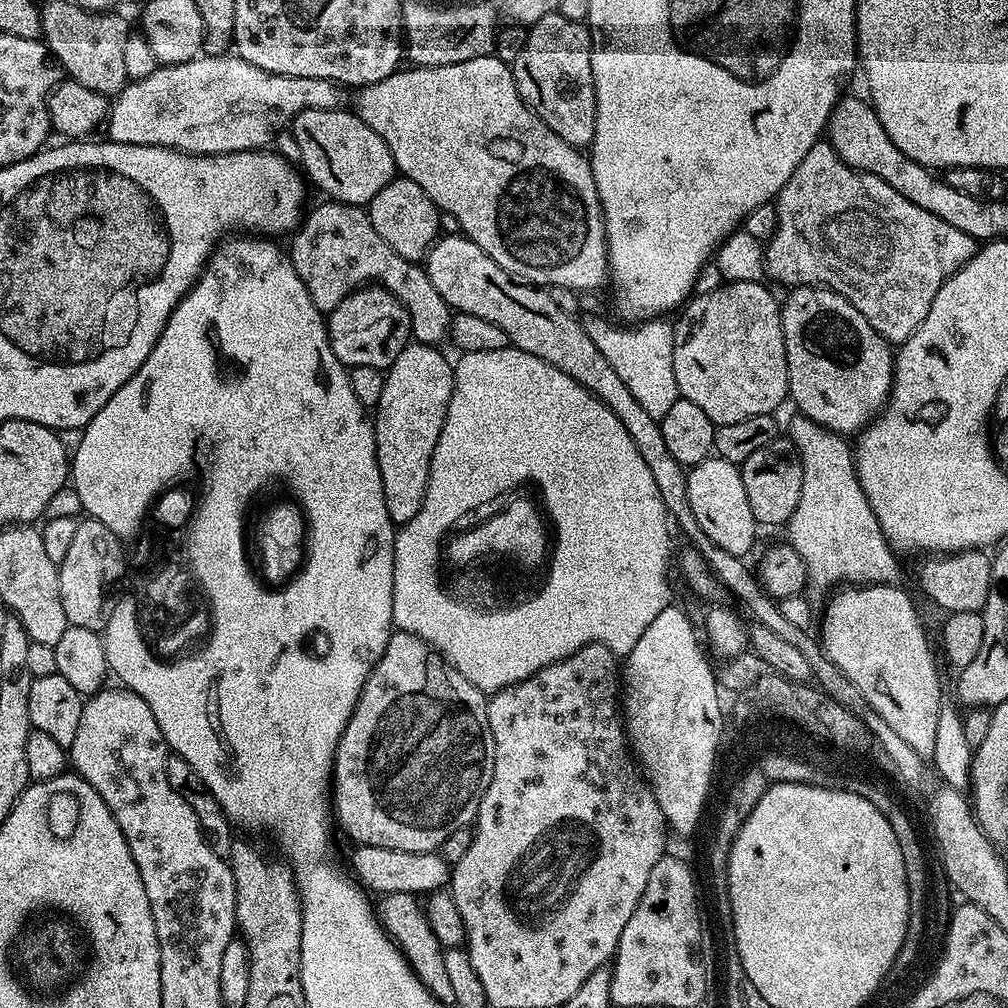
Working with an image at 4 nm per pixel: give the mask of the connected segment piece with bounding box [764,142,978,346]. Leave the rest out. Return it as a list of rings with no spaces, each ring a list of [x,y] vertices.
[[[817,142],[814,146],[810,146],[806,158],[802,158],[802,162],[798,162],[798,170],[794,170],[794,174],[790,174],[786,186],[782,186],[774,203],[778,222],[776,232],[772,235],[772,239],[767,241],[764,249],[764,267],[767,275],[781,280],[782,283],[788,284],[787,286],[816,285],[831,288],[832,291],[852,303],[854,310],[858,310],[858,314],[862,314],[862,318],[866,318],[866,322],[870,322],[870,326],[874,326],[876,333],[893,346],[899,346],[912,337],[914,330],[918,330],[918,326],[926,318],[926,314],[930,314],[930,306],[934,302],[938,290],[942,290],[944,283],[963,264],[970,262],[972,255],[978,251],[978,241],[970,238],[970,234],[962,234],[962,230],[950,226],[950,222],[942,222],[942,218],[934,218],[934,214],[922,210],[922,206],[914,206],[914,202],[902,198],[902,194],[898,194],[898,190],[894,190],[894,186],[886,186],[886,182],[882,182],[882,178],[874,178],[874,174],[865,172],[854,172],[850,166],[846,166],[846,162],[842,162],[842,158],[838,158],[838,154],[827,142]]]

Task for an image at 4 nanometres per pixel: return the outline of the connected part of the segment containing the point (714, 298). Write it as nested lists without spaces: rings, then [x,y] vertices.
[[[760,282],[721,283],[712,292],[693,295],[679,313],[680,321],[675,321],[674,378],[680,396],[694,402],[717,426],[742,422],[742,418],[754,418],[758,414],[771,416],[783,400],[789,399],[788,363],[780,321],[782,304],[764,286]]]

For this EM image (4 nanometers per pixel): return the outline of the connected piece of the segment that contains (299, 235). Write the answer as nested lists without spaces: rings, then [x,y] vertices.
[[[333,199],[324,203],[328,204],[318,205],[312,213],[309,211],[303,217],[291,237],[290,247],[294,270],[298,270],[298,278],[302,278],[317,310],[330,313],[338,306],[338,302],[342,302],[342,298],[357,288],[369,282],[378,282],[379,287],[388,289],[404,303],[412,319],[415,343],[443,345],[443,340],[449,339],[454,312],[442,294],[434,290],[434,282],[430,282],[427,271],[417,261],[404,260],[398,255],[384,241],[382,234],[374,230],[363,207],[342,204]]]

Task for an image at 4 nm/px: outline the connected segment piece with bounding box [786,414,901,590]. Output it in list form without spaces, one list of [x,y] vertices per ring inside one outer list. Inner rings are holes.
[[[799,414],[793,415],[792,425],[789,426],[787,435],[790,437],[792,444],[798,450],[800,455],[800,461],[802,462],[802,494],[798,494],[798,506],[794,506],[794,514],[786,525],[786,531],[788,531],[788,540],[791,551],[796,552],[804,559],[804,565],[808,571],[809,585],[816,588],[828,588],[827,590],[835,589],[837,586],[863,586],[866,584],[895,584],[899,585],[900,581],[900,566],[896,562],[897,555],[893,552],[893,549],[889,548],[888,540],[885,539],[882,534],[882,528],[878,526],[878,518],[874,518],[874,510],[870,506],[870,502],[866,498],[864,491],[862,490],[858,478],[856,477],[856,466],[854,463],[854,452],[850,447],[849,441],[839,433],[826,430],[822,426],[818,426],[810,418],[801,416]]]

